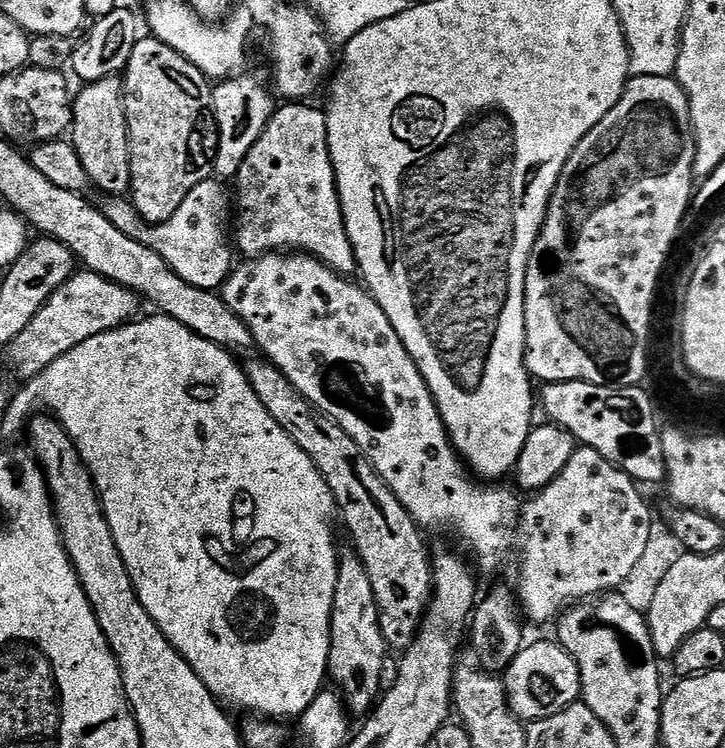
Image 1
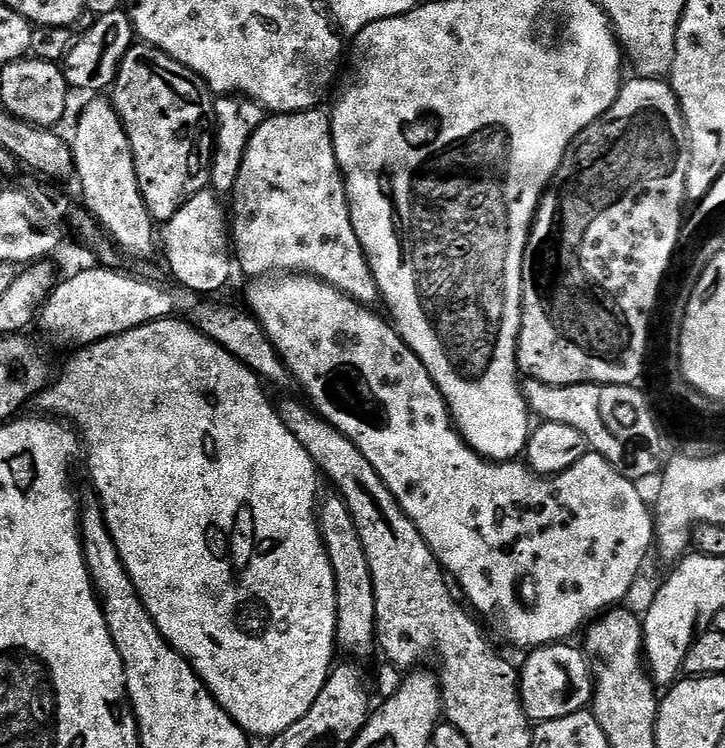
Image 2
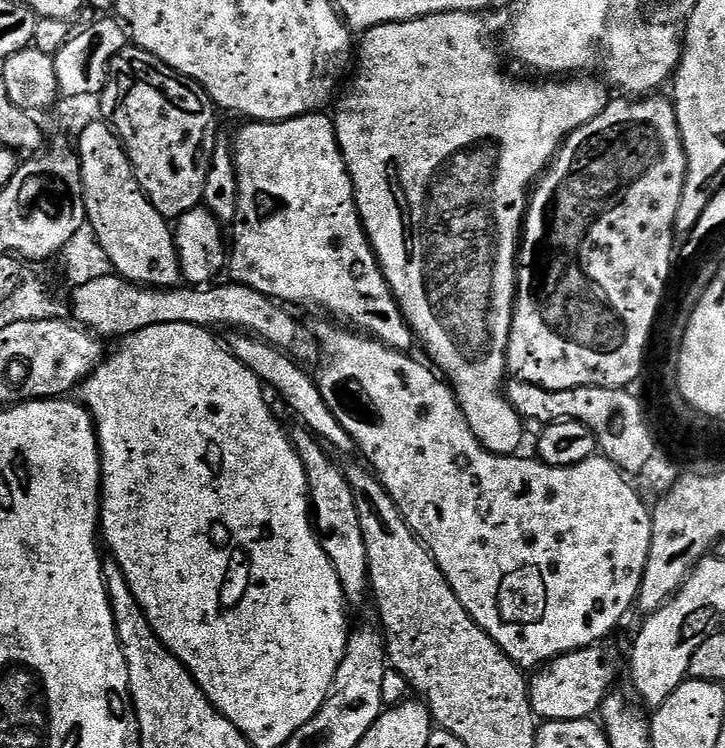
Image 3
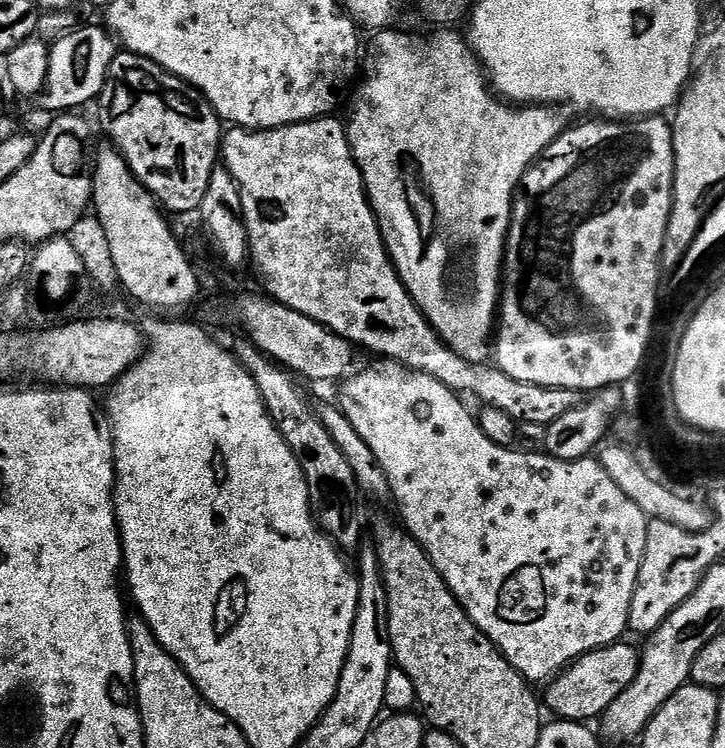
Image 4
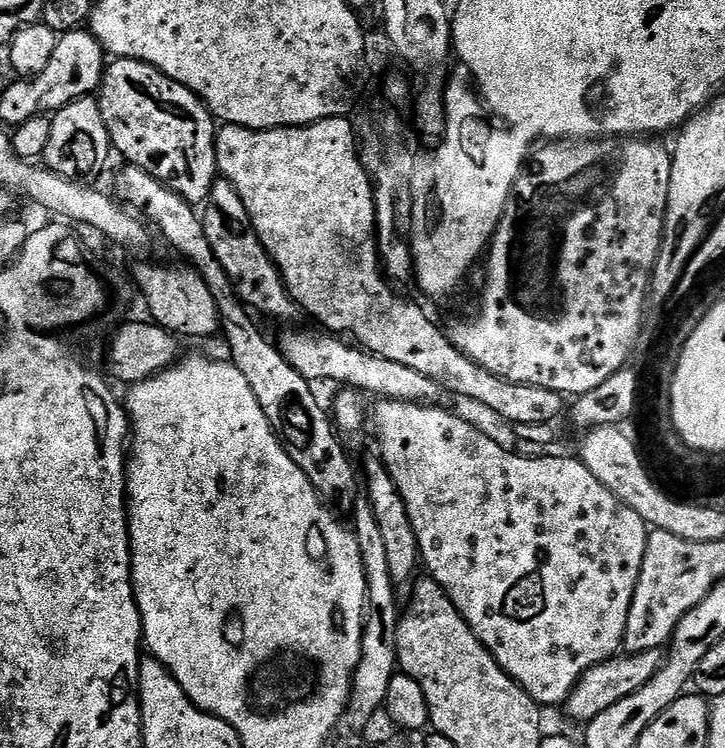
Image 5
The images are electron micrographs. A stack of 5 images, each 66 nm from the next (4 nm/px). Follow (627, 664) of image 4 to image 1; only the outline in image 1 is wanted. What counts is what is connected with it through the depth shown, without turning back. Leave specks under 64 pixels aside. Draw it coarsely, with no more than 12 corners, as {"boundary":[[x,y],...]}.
{"boundary":[[525,643],[502,676],[522,722],[581,699],[560,643]]}

